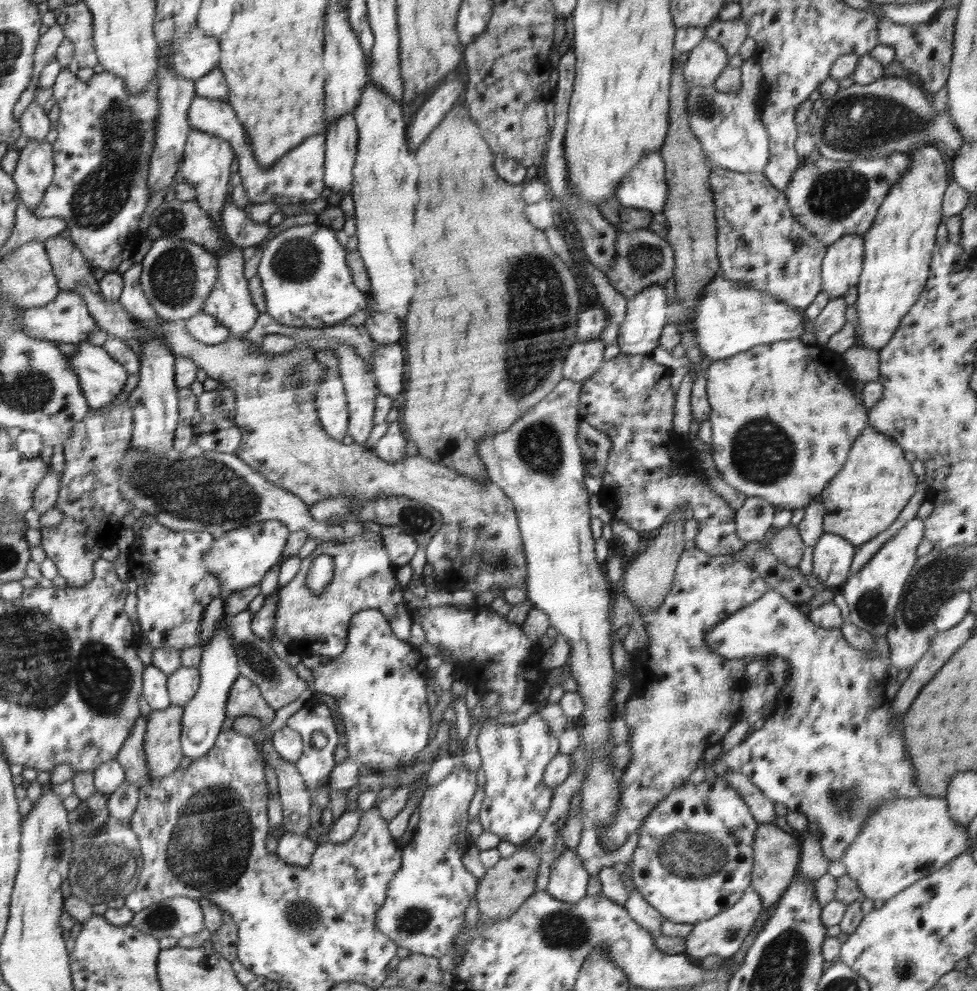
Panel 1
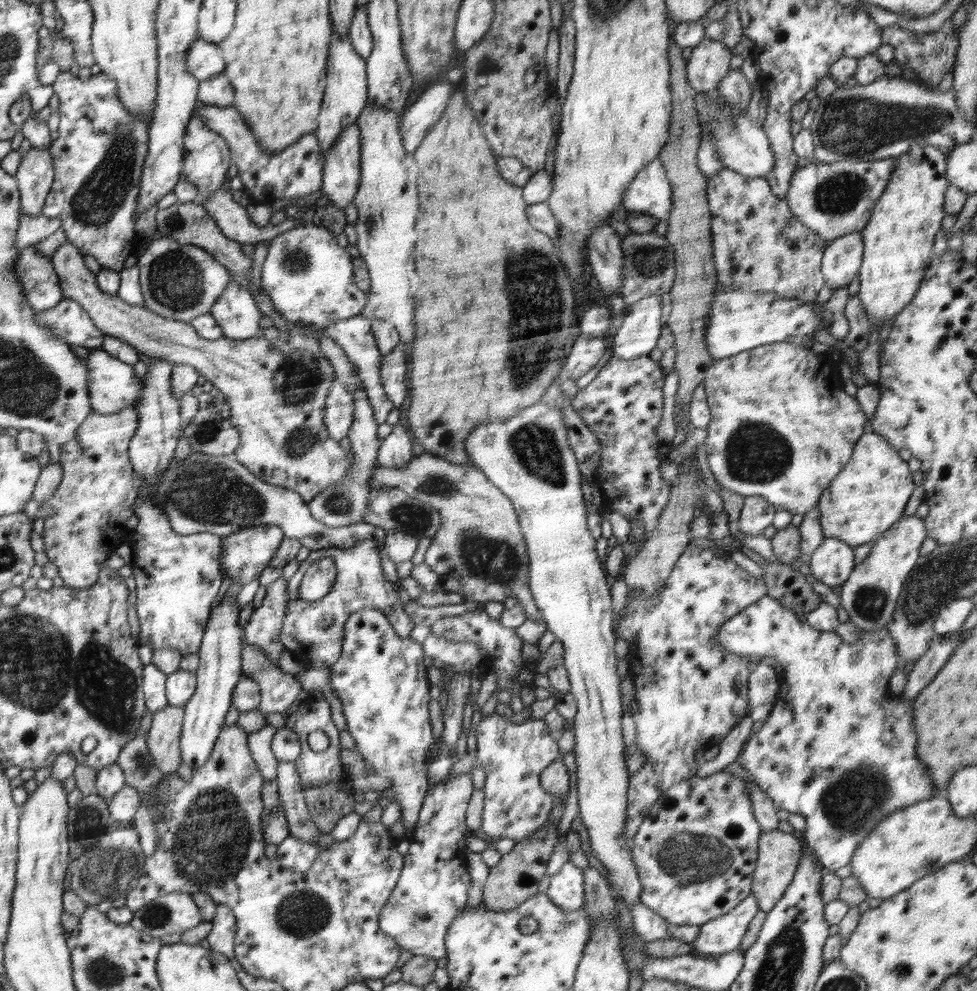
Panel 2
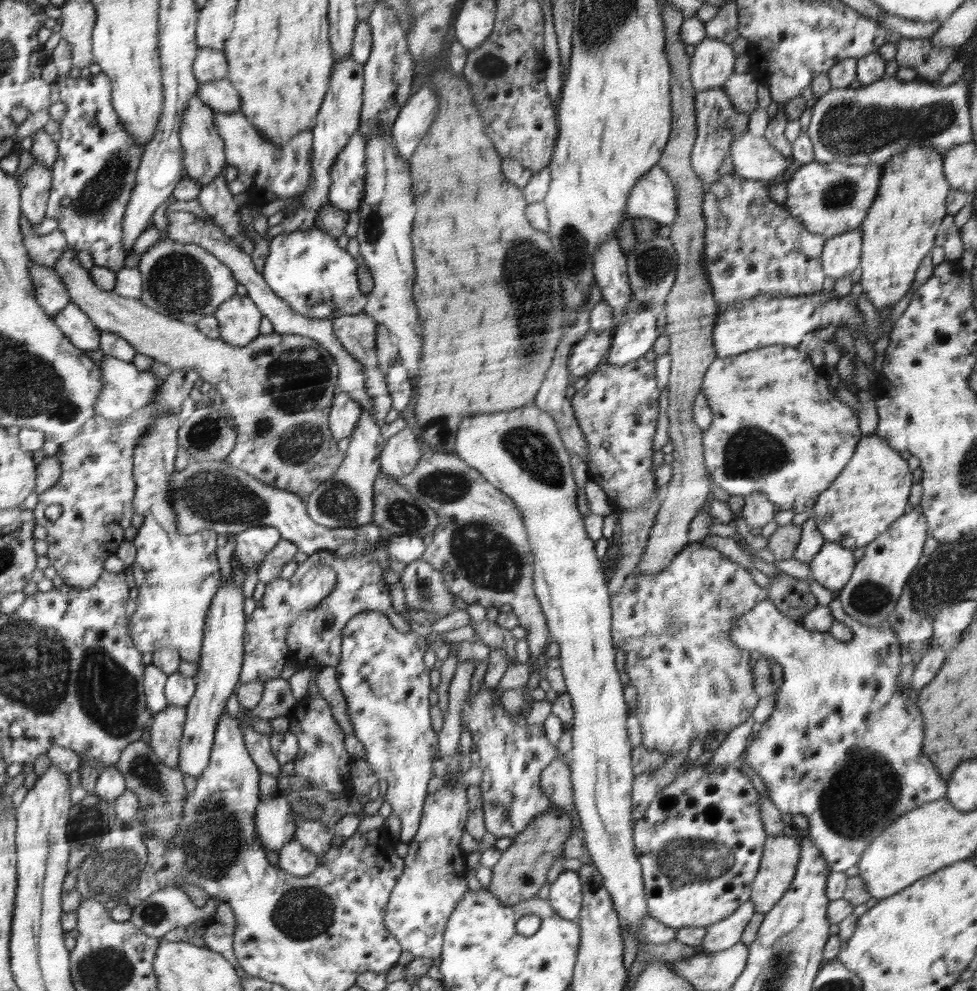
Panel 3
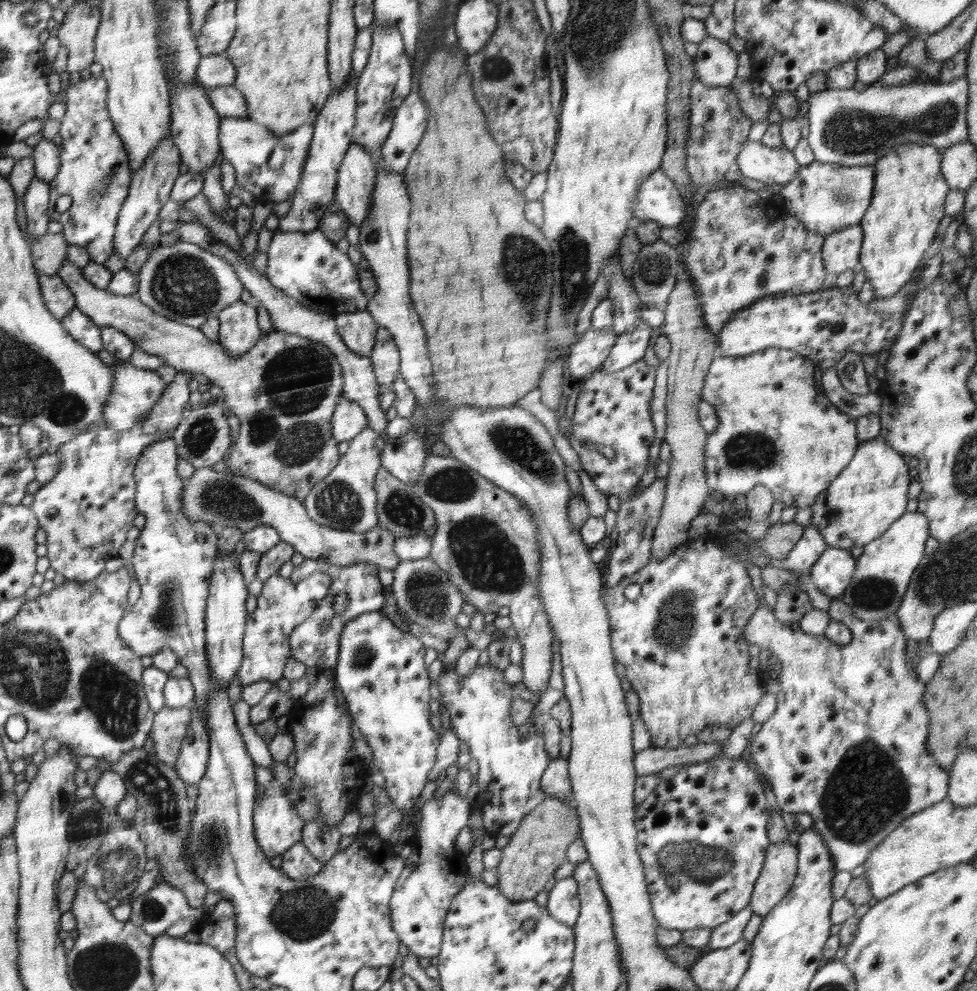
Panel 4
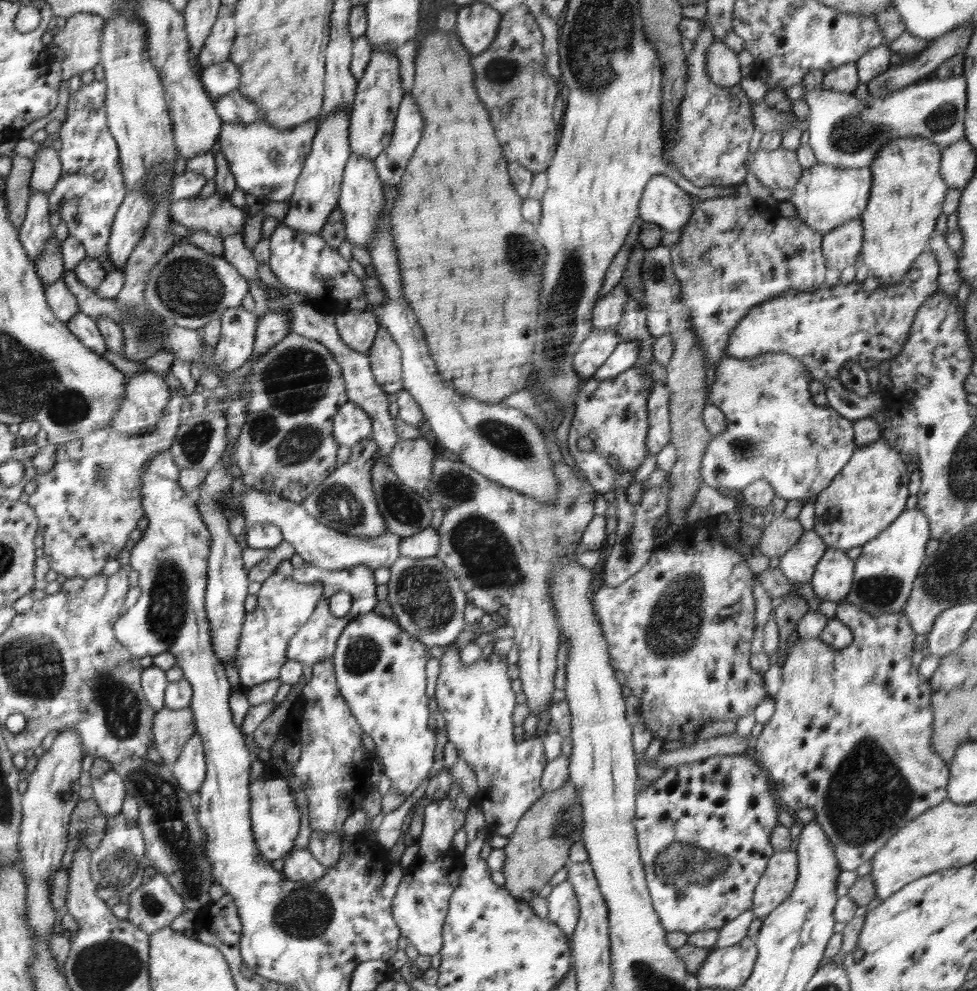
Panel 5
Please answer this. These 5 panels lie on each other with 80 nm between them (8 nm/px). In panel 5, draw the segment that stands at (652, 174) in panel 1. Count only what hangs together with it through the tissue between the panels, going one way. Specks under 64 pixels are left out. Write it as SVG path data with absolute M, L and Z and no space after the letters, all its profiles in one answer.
M657 174L646 183L639 202L639 217L656 223L664 232L672 232L685 227L693 209L689 193L668 176Z

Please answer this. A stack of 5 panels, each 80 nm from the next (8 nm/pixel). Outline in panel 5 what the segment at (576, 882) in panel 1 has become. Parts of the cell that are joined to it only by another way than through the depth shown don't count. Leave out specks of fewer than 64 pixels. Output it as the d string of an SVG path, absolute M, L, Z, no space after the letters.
M566 880L553 886L546 900L547 918L555 922L571 940L579 919L579 906L572 883Z

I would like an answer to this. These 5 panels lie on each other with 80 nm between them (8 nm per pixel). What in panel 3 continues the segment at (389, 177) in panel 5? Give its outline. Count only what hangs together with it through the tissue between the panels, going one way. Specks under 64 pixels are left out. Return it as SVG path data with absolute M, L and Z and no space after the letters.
M425 84L408 99L391 126L391 142L399 157L409 160L436 114L436 96Z

